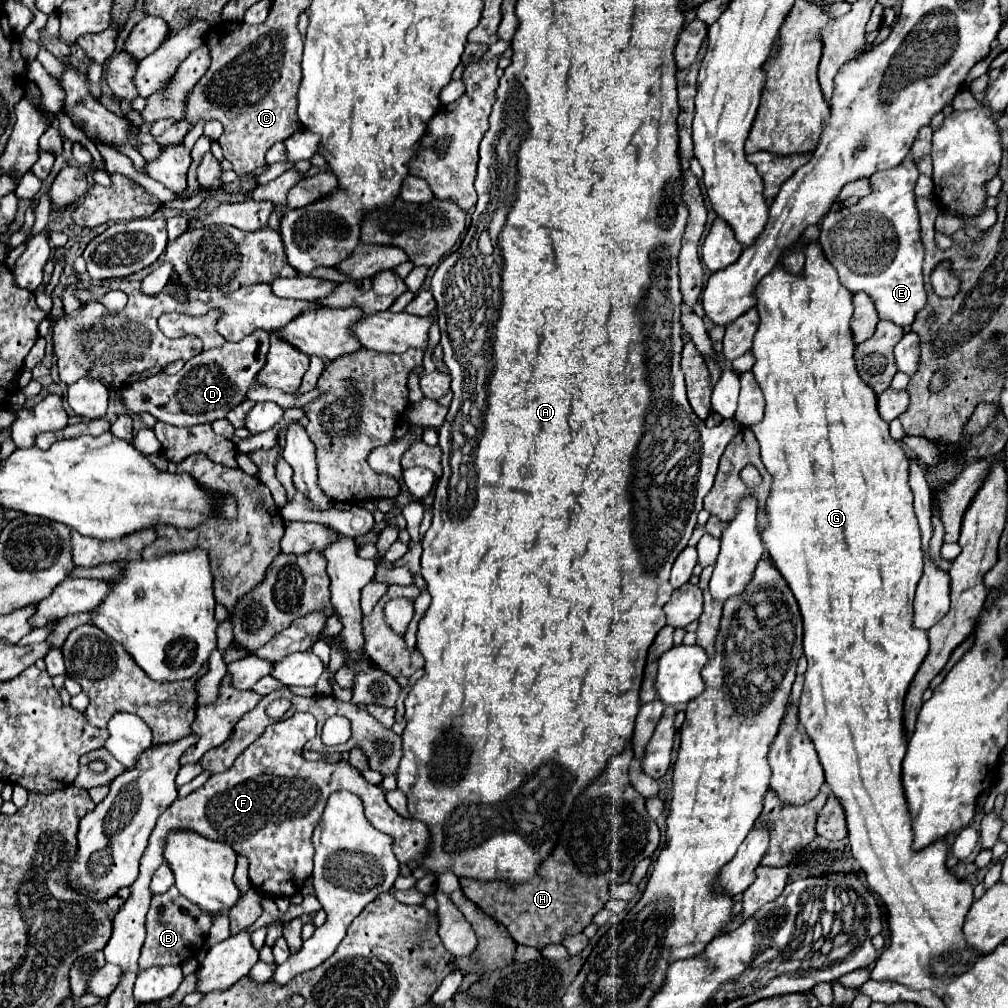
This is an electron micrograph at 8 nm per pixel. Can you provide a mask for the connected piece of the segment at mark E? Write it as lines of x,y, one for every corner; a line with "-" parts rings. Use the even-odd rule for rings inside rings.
912,154
896,168
872,174
872,192
854,206
830,210
820,222
818,238
824,258
838,270
840,284
854,294
866,292
872,298
880,320
892,320
898,326
912,324
926,300
922,282
924,246
920,240
920,220
914,196
916,180
918,170
-
888,240
894,248
892,256
888,256

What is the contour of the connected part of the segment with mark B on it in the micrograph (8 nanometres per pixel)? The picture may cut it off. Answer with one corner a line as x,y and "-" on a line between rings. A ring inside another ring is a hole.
170,888
166,894
154,896
150,910
146,914
146,942
140,954
140,970
150,966
184,964
186,960
194,958
206,942
210,926
212,916
190,904
176,888

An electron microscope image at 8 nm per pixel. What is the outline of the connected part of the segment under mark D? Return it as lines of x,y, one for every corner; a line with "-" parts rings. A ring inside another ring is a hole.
252,332
252,336
246,336
240,342
226,342
222,346
202,350
200,354
190,358
186,362
186,366
178,374
174,374
174,376
168,376
168,374
160,372
156,376
142,378
142,380
136,380
136,382
130,382
128,386
124,386
124,390
122,390
122,404
124,404
124,408
126,408
126,412
130,416
148,412
148,414
156,416
160,422
166,422
166,424
172,424
172,426
212,424
214,420
224,418
230,408
234,408
236,404
246,400
244,394
246,394
246,390
252,384
256,384
256,374
264,366
268,348
270,348
270,334
268,332

